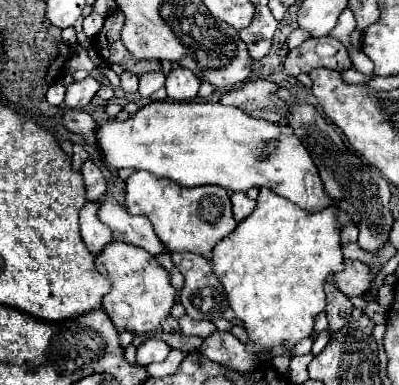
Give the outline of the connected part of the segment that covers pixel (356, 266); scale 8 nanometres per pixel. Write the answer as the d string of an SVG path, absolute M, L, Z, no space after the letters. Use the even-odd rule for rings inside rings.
M345 260L345 270L335 276L337 288L349 298L363 296L369 288L369 282L371 282L369 268L359 260Z

